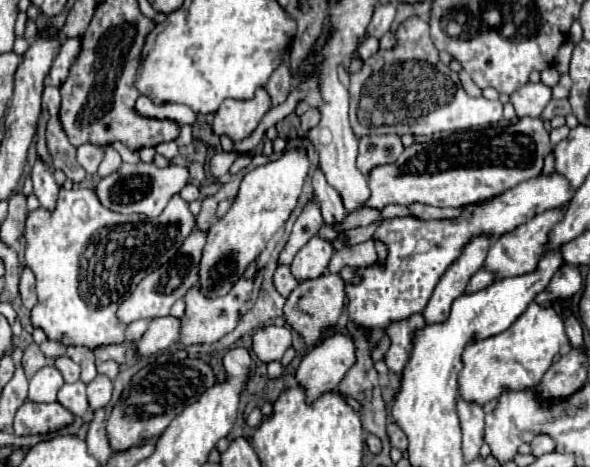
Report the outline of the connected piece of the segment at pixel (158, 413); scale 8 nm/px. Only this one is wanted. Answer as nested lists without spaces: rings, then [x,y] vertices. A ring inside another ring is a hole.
[[[166,351],[160,353],[154,363],[142,367],[142,369],[132,377],[130,385],[122,391],[120,401],[118,401],[116,407],[112,409],[112,413],[110,413],[108,421],[106,421],[106,431],[108,431],[108,439],[110,439],[112,449],[114,449],[114,451],[124,451],[124,449],[128,449],[128,447],[132,447],[132,445],[140,445],[144,439],[152,439],[152,437],[162,435],[162,431],[170,425],[170,421],[172,421],[176,415],[180,415],[184,407],[196,403],[196,401],[202,397],[202,393],[204,393],[206,389],[210,389],[212,385],[216,385],[216,373],[214,373],[214,369],[212,369],[208,363],[204,363],[204,361],[200,361],[200,359],[190,359],[190,357],[178,361],[178,357],[174,357],[172,353],[166,353]]]

